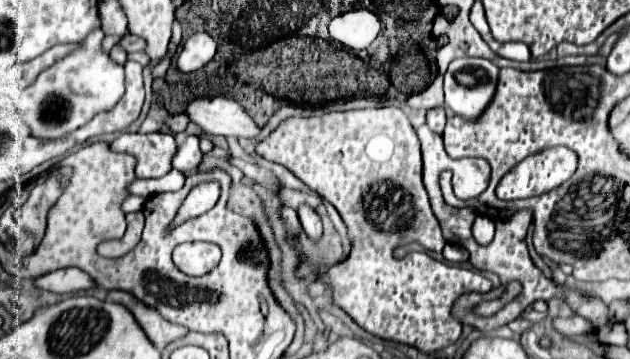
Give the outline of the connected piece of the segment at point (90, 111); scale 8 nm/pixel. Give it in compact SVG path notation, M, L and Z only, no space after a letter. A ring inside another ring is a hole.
M101 29L91 31L81 49L69 53L65 59L45 69L37 77L37 81L21 93L19 113L23 115L23 121L31 127L31 133L35 137L57 139L65 133L71 133L89 123L95 115L111 111L123 97L123 67L115 65L109 55L101 51L101 39Z

